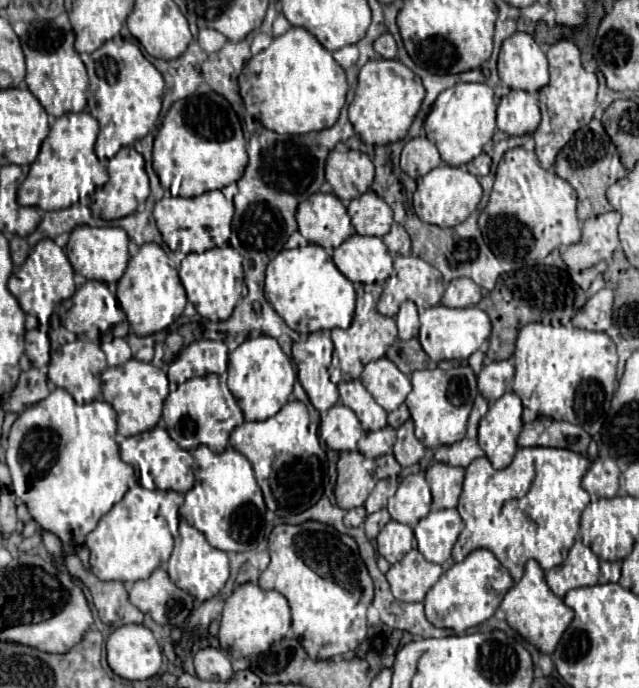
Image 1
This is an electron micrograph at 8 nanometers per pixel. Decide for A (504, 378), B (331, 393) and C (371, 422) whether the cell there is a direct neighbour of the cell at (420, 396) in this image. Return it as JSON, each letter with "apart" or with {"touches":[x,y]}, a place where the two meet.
{"A":{"touches":[476,385]},"B":"apart","C":"apart"}

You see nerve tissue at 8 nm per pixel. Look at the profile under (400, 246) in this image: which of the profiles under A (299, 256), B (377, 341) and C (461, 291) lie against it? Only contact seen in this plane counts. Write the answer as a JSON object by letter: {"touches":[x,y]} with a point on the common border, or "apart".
{"A":"apart","B":"apart","C":"apart"}

